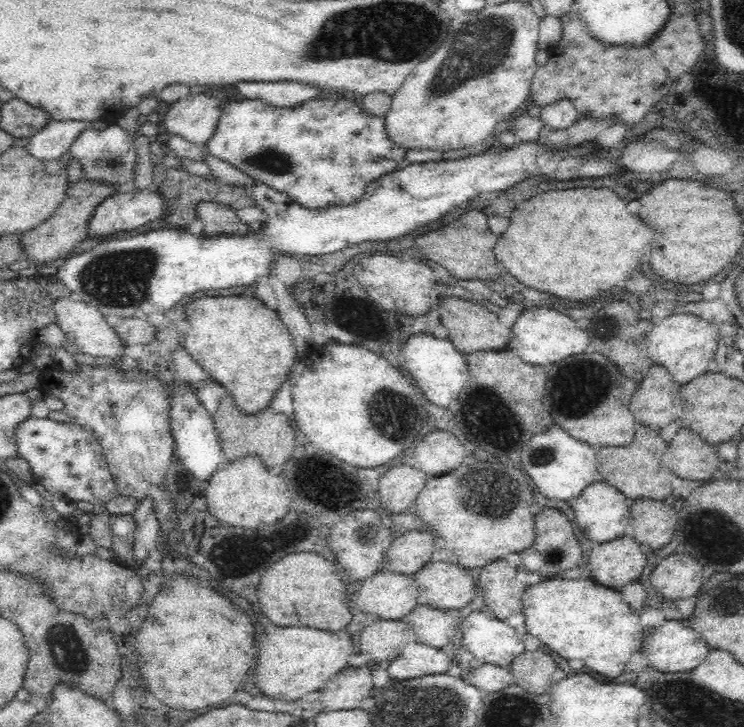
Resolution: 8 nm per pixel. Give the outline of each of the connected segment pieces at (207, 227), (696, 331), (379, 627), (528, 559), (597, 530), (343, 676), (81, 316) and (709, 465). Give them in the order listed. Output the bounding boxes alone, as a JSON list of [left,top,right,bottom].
[[195,201,250,235],[646,314,719,384],[360,617,415,663],[519,508,582,578],[568,482,631,545],[318,664,372,710],[53,297,126,362],[662,426,720,482]]

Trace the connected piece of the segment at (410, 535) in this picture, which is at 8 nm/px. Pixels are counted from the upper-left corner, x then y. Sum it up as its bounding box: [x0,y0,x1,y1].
[384,529,434,575]

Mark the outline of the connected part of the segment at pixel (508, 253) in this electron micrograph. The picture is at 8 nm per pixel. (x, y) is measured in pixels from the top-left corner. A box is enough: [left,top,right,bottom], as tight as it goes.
[493,188,656,300]

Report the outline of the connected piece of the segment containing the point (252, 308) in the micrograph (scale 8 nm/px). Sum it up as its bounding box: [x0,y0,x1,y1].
[185,293,296,414]

